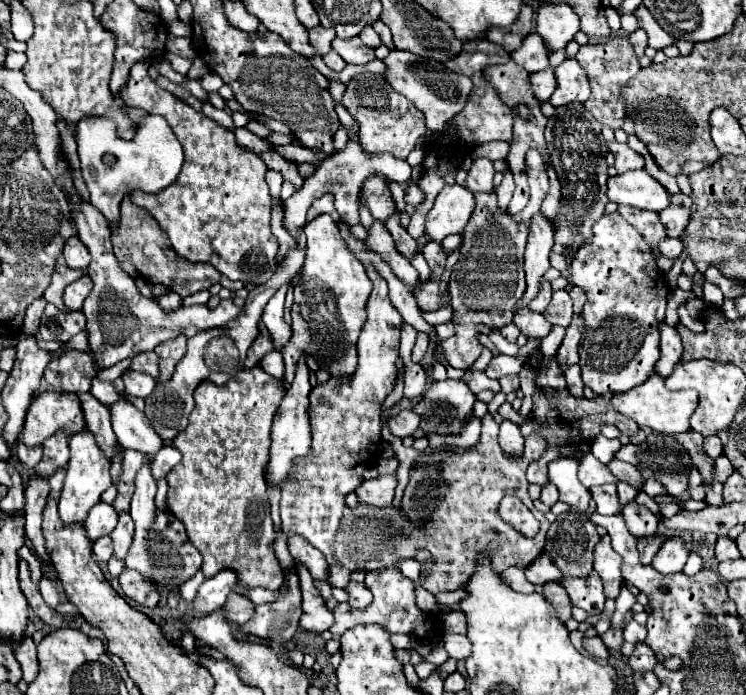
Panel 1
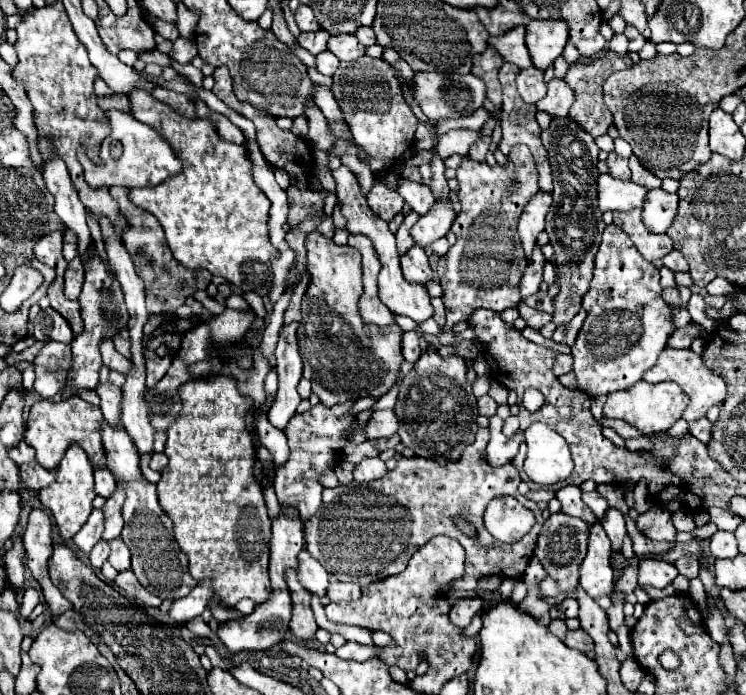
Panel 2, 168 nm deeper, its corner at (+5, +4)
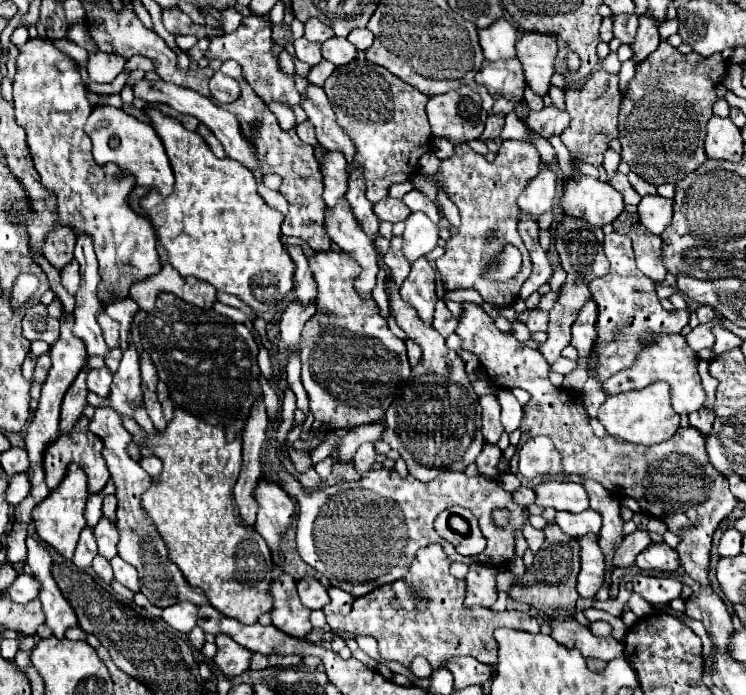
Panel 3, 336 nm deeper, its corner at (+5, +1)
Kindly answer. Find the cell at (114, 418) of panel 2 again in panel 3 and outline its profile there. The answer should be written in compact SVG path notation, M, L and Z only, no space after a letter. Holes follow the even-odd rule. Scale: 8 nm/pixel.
M107 367L101 369L89 369L87 373L87 389L97 393L99 397L107 397L109 395L109 387L111 387L111 371Z

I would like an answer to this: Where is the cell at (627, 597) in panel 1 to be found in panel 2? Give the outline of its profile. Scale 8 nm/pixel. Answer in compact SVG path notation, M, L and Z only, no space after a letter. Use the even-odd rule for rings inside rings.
M609 508L605 512L605 516L601 518L601 524L613 544L613 552L623 552L623 542L625 542L625 536L627 536L627 530L625 530L625 520L623 520L623 514L617 510L617 508Z

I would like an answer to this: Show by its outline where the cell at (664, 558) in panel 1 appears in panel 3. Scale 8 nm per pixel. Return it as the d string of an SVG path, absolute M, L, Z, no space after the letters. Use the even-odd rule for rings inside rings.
M635 575L633 577L633 593L641 595L653 607L661 607L671 603L681 595L681 581L675 577L651 577L651 575Z

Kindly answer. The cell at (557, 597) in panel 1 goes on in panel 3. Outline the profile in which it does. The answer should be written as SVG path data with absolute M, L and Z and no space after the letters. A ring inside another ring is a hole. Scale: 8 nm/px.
M427 545L417 551L415 561L403 579L357 597L347 617L329 615L327 623L331 629L373 637L379 643L379 653L383 659L399 661L409 667L415 655L423 655L433 669L443 667L445 659L461 655L471 655L481 663L495 663L497 641L493 631L499 627L539 633L539 623L529 613L495 613L477 605L467 607L463 603L463 581L449 573L449 565L451 561L439 545Z

